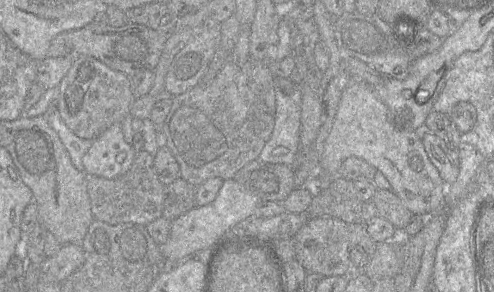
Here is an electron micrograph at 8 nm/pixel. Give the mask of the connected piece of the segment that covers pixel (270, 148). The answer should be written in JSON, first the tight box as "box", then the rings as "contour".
{"box":[257,81,302,166],"contour":[[[274,81],[274,90],[275,90],[275,101],[276,101],[274,127],[268,141],[265,143],[257,160],[263,161],[266,163],[286,164],[286,165],[292,166],[299,150],[301,149],[300,126],[301,126],[302,94],[300,92],[300,86],[299,86],[299,88],[296,89],[292,94],[287,95],[283,93],[283,91],[278,86],[275,86],[275,81]]]}

